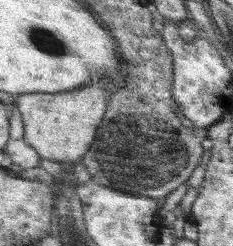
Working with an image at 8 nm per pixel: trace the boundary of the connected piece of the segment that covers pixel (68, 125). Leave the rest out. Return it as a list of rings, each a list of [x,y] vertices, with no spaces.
[[[89,86],[77,92],[63,94],[23,94],[19,95],[18,106],[26,124],[25,140],[45,159],[58,162],[79,162],[88,155],[97,132],[102,124],[110,102],[105,98],[104,88]]]

